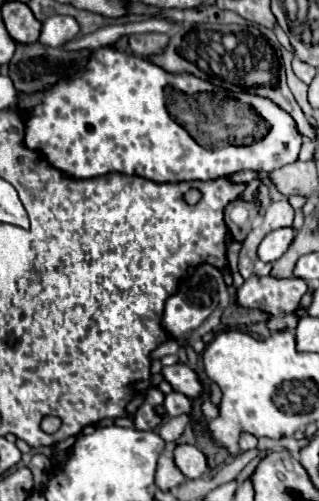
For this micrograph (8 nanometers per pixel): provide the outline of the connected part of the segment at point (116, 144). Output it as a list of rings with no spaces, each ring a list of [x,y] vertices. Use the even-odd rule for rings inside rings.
[[[112,44],[102,46],[94,50],[86,66],[70,78],[64,78],[42,92],[18,92],[16,110],[24,116],[24,144],[30,150],[40,152],[52,168],[74,180],[90,180],[120,172],[142,176],[156,184],[178,184],[190,180],[216,180],[240,170],[254,170],[260,174],[298,160],[302,136],[296,130],[296,122],[268,98],[245,90],[232,96],[242,104],[250,104],[270,126],[262,140],[248,146],[248,152],[242,152],[244,146],[232,146],[238,152],[228,152],[232,150],[230,146],[206,150],[170,118],[164,100],[164,90],[168,86],[182,92],[212,90],[206,80],[192,74],[172,74],[142,56],[120,52]]]

